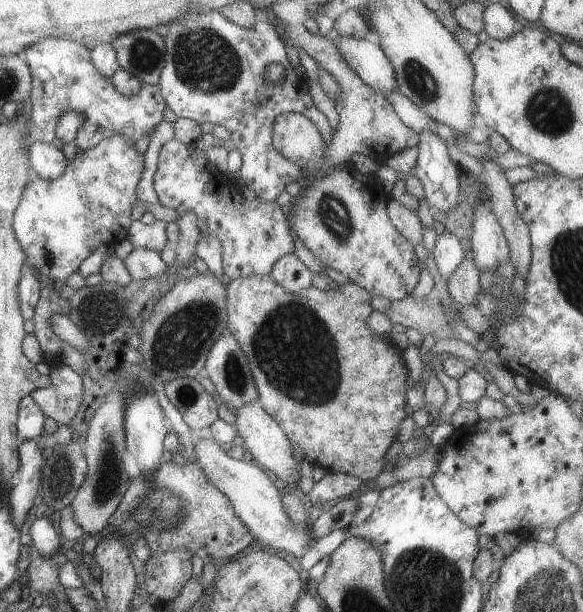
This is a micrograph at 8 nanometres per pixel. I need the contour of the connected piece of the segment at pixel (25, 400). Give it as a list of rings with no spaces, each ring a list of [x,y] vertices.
[[[25,395],[18,400],[16,416],[16,435],[20,441],[37,438],[43,433],[45,415],[34,403],[34,400]]]

